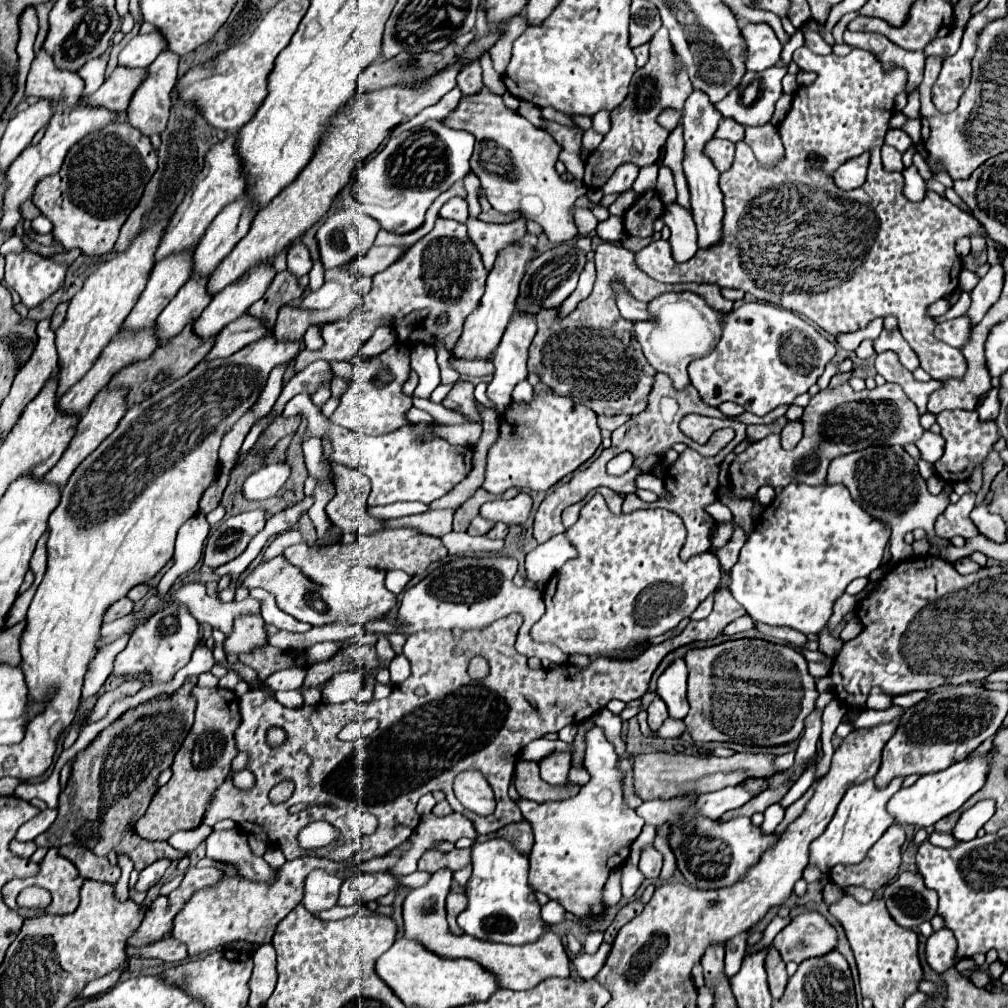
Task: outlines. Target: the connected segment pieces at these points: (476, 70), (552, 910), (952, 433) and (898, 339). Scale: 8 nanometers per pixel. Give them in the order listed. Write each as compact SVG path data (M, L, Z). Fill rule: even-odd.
M473 62L473 64L467 64L459 76L457 76L457 88L461 90L463 96L469 96L469 94L477 94L483 90L483 82L481 82L481 64L479 62Z
M553 900L547 902L543 908L541 908L541 918L547 922L547 924L559 924L563 922L566 911L563 906L555 904Z
M945 410L937 414L937 424L941 426L941 436L945 438L945 454L935 462L935 472L945 482L953 483L953 480L967 478L967 474L987 458L993 448L993 442L997 442L999 438L995 422L979 422L975 410Z
M883 330L879 334L879 338L873 340L873 350L875 350L875 354L881 354L885 350L895 352L899 356L899 360L905 364L905 368L909 368L909 370L915 370L919 366L917 356L913 354L913 350L905 342L905 338L899 334L899 330L893 330L893 332Z

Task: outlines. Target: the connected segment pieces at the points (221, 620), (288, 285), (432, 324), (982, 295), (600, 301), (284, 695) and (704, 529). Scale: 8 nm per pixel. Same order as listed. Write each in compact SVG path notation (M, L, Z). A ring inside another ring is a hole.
M185 584L171 598L169 604L185 604L199 622L209 624L211 628L219 628L225 636L233 632L233 622L245 614L261 614L261 602L247 596L237 602L221 602L219 598L211 598L205 594L203 584Z
M283 270L273 278L273 282L269 284L263 298L257 300L249 308L249 314L257 316L257 318L265 318L269 324L269 330L271 330L275 324L275 316L277 316L279 308L301 298L301 294L303 294L303 288L299 286L297 276L291 274L289 270Z
M437 218L433 230L415 242L397 264L389 270L373 276L373 286L365 294L361 308L349 314L349 320L337 320L323 326L325 346L315 352L301 352L297 356L295 370L303 370L315 360L351 360L359 354L359 348L373 336L379 326L389 326L397 334L397 342L411 348L417 344L437 346L443 344L451 358L455 358L453 348L463 332L467 316L479 306L485 292L487 268L483 266L481 254L469 240L467 226ZM445 316L445 324L437 324ZM421 330L421 332L415 332Z
M995 264L971 290L971 306L965 312L965 316L969 316L969 320L971 320L971 324L977 324L987 314L987 310L999 300L1001 276L1005 276L1001 272L1001 264Z
M609 242L597 246L595 266L595 288L589 298L581 300L571 314L561 318L559 308L541 308L537 314L539 330L529 348L529 372L535 372L555 394L571 396L577 404L583 402L597 414L639 414L647 408L647 396L653 388L653 378L657 372L653 366L649 366L641 346L633 338L633 324L621 318L617 310L617 296L611 284L625 284L629 294L643 302L651 302L665 292L689 290L699 294L711 308L719 312L731 312L735 304L725 300L719 292L719 286L713 284L661 284L651 280L633 264L633 252Z
M259 684L259 690L271 694L271 696L273 696L278 702L289 708L298 708L304 703L299 690L273 692L273 690L269 690L265 684Z
M733 422L731 426L729 426L735 430L735 438L733 438L733 442L729 442L719 454L715 454L715 456L711 456L711 458L703 458L701 454L697 454L695 450L685 450L685 452L681 452L679 454L679 458L669 466L669 470L665 475L663 480L665 484L665 490L667 490L667 496L665 496L665 500L663 498L659 498L657 502L643 502L635 493L629 494L629 496L625 496L625 502L623 502L623 512L625 514L629 514L629 512L633 512L633 510L643 510L643 508L664 508L665 510L669 510L669 512L675 512L681 520L683 520L683 524L685 524L685 528L687 528L687 540L685 540L685 544L683 544L683 548L681 548L681 560L689 560L693 554L701 554L701 552L707 552L709 548L711 548L711 532L713 532L713 528L715 528L715 520L705 512L705 506L707 504L711 504L717 496L715 496L715 492L717 492L717 476L719 476L719 466L721 466L721 462L723 462L723 458L739 444L739 442L743 442L745 440L745 424L741 424L741 422Z

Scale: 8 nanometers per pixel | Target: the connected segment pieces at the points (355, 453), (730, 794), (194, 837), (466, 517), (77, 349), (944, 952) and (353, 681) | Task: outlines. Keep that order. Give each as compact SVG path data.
M297 394L287 402L283 410L283 418L291 418L297 414L307 420L307 430L303 434L303 440L313 436L329 438L331 442L329 462L355 468L371 480L373 490L369 496L369 506L381 506L403 500L417 500L427 504L445 496L471 472L471 458L473 458L471 450L467 450L467 456L463 456L465 448L451 446L441 438L433 438L429 442L419 440L421 432L425 432L429 424L413 424L409 428L399 428L397 432L389 432L383 436L359 436L357 432L349 432L341 426L329 424L327 418L321 414L321 410L311 402L309 394Z
M735 784L735 786L727 786L723 790L717 790L717 792L711 792L711 794L701 794L695 808L709 816L709 818L721 818L725 812L733 810L733 808L739 808L743 806L749 798L753 798L755 794L749 792L745 788L745 784Z
M201 824L201 826L196 829L179 831L173 834L167 842L169 842L175 850L181 850L181 852L187 852L187 854L189 854L189 852L193 852L193 850L199 846L199 842L203 842L209 834L211 834L211 828L205 826L205 824Z
M479 488L461 508L457 508L455 512L455 518L453 518L453 530L455 532L465 532L469 522L479 514L479 508L485 504L485 502L491 502L491 500L497 500L497 498L515 498L519 492L517 490L507 490L503 496L493 496L489 492L485 492L483 488Z
M169 218L151 224L141 234L137 234L137 240L131 240L129 248L115 258L103 262L83 284L83 288L73 296L67 318L63 326L57 330L57 352L59 352L59 396L67 392L85 372L93 366L105 344L119 332L121 324L137 304L149 274L155 266L155 252L157 246L169 226Z
M943 928L943 930L939 930L927 938L927 944L925 944L927 964L935 972L949 970L949 968L953 968L953 952L955 950L957 950L957 946L955 946L953 934Z
M343 672L341 676L333 676L329 682L321 686L323 702L325 700L329 704L349 702L357 696L359 688L361 688L361 676L357 676L357 672Z

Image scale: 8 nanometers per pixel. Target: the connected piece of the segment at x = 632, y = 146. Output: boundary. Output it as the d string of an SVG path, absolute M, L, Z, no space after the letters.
M665 26L659 28L659 32L649 42L649 46L651 46L649 60L643 68L635 70L631 88L629 88L629 96L623 100L623 106L617 106L611 112L611 130L605 134L599 148L595 152L591 152L585 162L583 182L587 188L591 188L591 186L601 188L601 184L611 178L611 174L617 170L617 166L621 166L625 162L633 162L639 168L655 164L659 160L661 148L669 136L669 132L659 126L657 116L665 108L681 110L683 102L693 92L685 66L683 66L681 58L677 56L677 52L673 50Z

